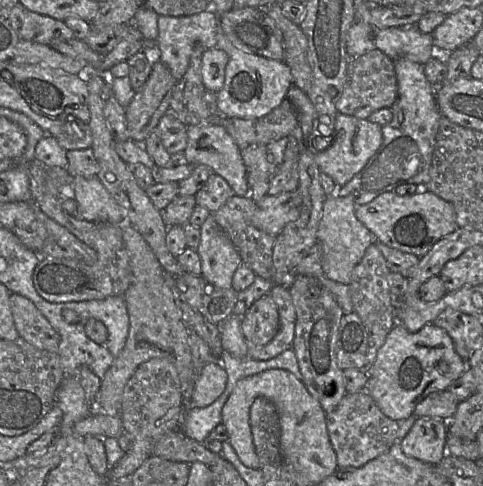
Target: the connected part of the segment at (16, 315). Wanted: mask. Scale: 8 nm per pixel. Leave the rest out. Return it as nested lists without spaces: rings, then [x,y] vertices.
[[[11,293],[10,307],[19,337],[38,349],[57,351],[59,334],[29,299]]]

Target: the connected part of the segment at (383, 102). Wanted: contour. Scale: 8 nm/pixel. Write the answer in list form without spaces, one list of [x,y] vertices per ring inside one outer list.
[[[378,48],[351,58],[346,71],[342,93],[336,102],[337,113],[367,119],[373,112],[391,108],[398,97],[394,61]]]

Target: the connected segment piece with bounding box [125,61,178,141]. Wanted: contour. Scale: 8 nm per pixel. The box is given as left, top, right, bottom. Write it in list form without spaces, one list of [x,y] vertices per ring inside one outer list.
[[[158,61],[153,65],[146,83],[135,92],[131,102],[125,108],[128,140],[143,141],[158,126],[161,117],[170,109],[172,93],[177,82],[163,62]]]

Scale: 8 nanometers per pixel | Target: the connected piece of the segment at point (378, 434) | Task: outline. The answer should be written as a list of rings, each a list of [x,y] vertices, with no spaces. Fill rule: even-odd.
[[[366,390],[346,393],[337,407],[326,413],[326,424],[337,466],[360,467],[387,452],[396,443],[399,422],[387,417]]]

